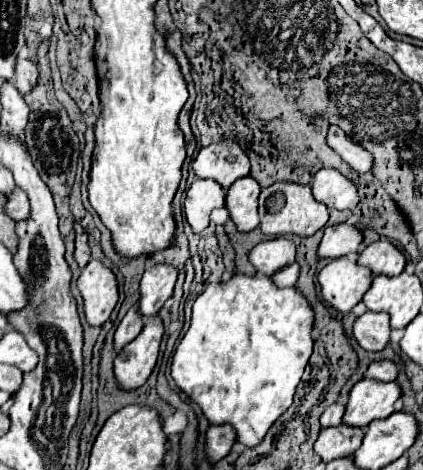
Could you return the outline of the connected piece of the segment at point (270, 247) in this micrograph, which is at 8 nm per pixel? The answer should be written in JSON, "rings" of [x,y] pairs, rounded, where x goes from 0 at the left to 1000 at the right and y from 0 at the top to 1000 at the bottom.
{"rings":[[[655,504],[636,513],[617,513],[589,538],[589,560],[603,568],[612,585],[645,585],[669,568],[697,555],[693,513]]]}

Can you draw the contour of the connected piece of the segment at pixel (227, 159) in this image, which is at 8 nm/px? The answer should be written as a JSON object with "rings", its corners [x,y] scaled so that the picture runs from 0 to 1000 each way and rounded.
{"rings":[[[541,296],[480,313],[452,351],[470,381],[508,381],[532,406],[560,381],[589,372],[584,330],[556,300]]]}

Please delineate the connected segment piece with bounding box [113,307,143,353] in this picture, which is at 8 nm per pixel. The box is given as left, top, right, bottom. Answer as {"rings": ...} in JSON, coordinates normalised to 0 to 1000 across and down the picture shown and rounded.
{"rings":[[[310,653],[272,700],[272,717],[267,717],[272,751],[281,751],[300,730],[310,730],[333,709],[333,700],[338,700],[338,679],[333,670],[324,670],[324,653]]]}

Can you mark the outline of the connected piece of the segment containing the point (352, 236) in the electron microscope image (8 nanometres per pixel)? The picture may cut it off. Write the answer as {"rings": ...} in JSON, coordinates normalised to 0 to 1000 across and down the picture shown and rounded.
{"rings":[[[801,474],[801,479],[768,487],[749,543],[759,551],[797,551],[820,538],[839,538],[849,517],[853,517],[853,496],[839,483]]]}

